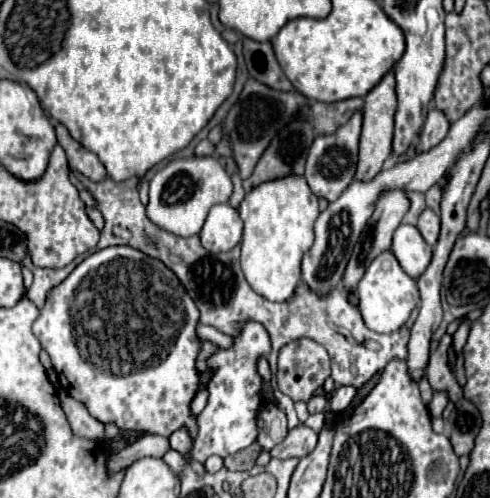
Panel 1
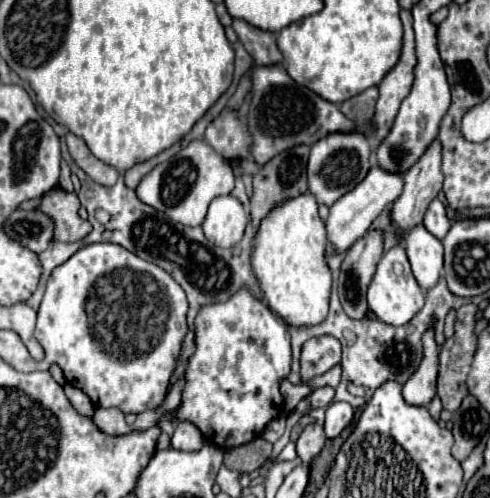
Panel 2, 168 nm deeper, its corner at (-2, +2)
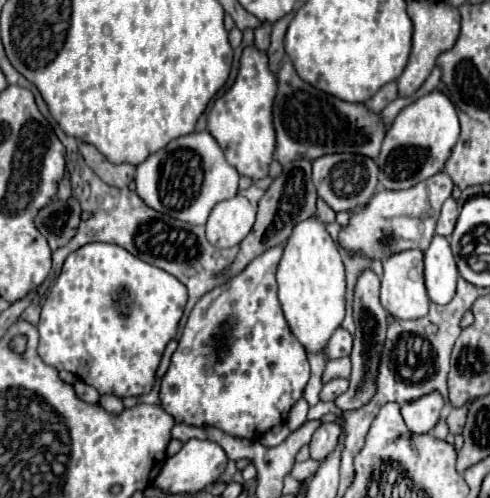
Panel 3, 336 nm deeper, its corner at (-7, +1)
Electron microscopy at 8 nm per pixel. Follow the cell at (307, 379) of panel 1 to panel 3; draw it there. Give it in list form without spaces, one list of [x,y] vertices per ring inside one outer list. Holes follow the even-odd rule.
[[[340,327],[340,329],[332,335],[332,339],[330,339],[330,343],[328,343],[326,357],[328,357],[328,359],[338,359],[338,357],[350,355],[350,351],[352,351],[352,335],[350,335],[346,329]]]

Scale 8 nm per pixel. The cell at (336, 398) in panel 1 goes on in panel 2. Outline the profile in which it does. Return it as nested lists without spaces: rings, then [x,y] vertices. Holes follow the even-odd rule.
[[[333,402],[327,408],[325,416],[325,434],[327,438],[335,438],[341,434],[341,430],[351,422],[353,408],[347,402]]]

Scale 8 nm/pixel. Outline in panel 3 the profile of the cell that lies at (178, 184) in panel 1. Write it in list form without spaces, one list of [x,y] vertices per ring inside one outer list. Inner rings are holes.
[[[208,131],[190,133],[170,141],[136,167],[136,193],[158,213],[190,225],[206,225],[212,207],[238,193],[238,173],[232,169],[220,145]]]

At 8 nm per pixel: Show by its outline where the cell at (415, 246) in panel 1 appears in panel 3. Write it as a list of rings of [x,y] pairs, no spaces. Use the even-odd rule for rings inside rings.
[[[434,235],[432,245],[424,251],[424,265],[428,297],[438,305],[450,303],[456,295],[460,273],[446,237]]]

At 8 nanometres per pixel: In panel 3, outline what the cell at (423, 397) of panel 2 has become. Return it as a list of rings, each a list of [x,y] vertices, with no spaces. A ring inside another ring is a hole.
[[[430,393],[428,397],[420,397],[420,401],[412,401],[402,405],[402,419],[412,435],[426,435],[430,433],[442,413],[444,401],[438,393]]]

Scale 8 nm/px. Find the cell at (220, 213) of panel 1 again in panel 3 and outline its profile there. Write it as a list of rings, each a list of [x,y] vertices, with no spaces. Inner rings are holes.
[[[244,195],[220,201],[206,223],[206,237],[216,247],[238,245],[252,229],[256,221],[256,209]]]

